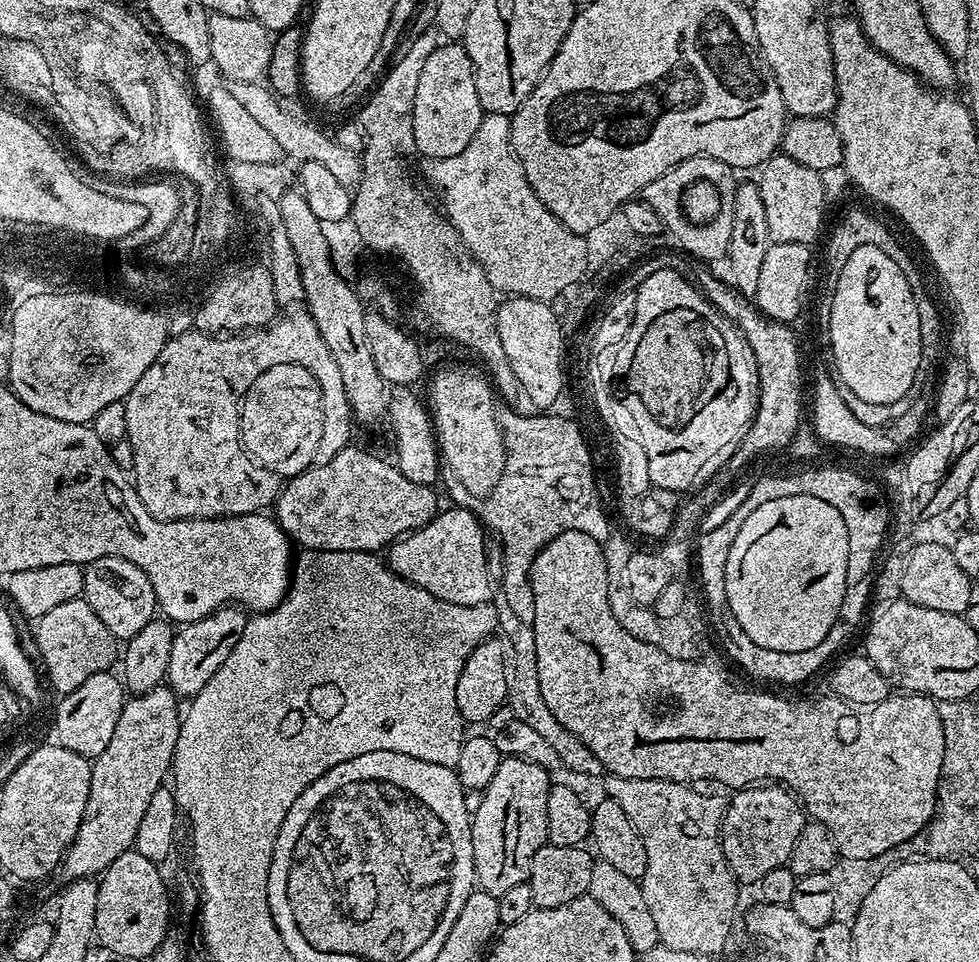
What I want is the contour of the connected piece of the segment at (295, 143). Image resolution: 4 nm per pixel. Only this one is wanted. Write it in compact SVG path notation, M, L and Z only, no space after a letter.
M237 83L232 92L239 105L274 138L275 142L278 142L285 157L289 156L296 162L318 162L319 165L326 166L342 185L352 186L357 183L362 167L361 157L337 144L331 135L327 136L324 133L325 129L319 123L314 128L304 128L304 124L288 120L288 116L284 116L284 112L280 112L280 108L276 108L276 104L272 104L272 100L269 100L270 88L259 83Z

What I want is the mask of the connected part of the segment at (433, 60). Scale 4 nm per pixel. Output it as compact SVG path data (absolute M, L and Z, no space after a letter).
M444 42L426 58L422 75L418 78L418 94L414 94L415 151L429 160L454 158L470 146L470 138L478 134L478 126L485 115L478 102L478 90L474 90L474 70L463 43Z

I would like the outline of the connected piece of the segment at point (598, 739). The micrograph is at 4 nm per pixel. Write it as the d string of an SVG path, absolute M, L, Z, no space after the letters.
M566 532L554 538L547 546L541 548L532 564L532 585L534 586L534 632L535 649L537 650L538 683L542 699L554 718L570 732L577 736L602 762L605 773L618 778L638 778L639 780L669 780L675 784L691 785L692 780L705 776L708 780L717 780L725 784L728 790L739 790L761 782L775 782L793 793L800 801L805 813L817 820L830 834L836 843L836 851L845 860L850 858L874 858L891 848L899 849L914 834L925 831L932 817L936 814L936 791L938 778L942 774L942 722L938 718L937 701L930 696L915 694L892 694L880 704L865 707L856 711L853 705L846 703L835 694L820 696L817 700L787 700L784 696L775 696L772 692L747 692L744 688L735 688L716 668L705 662L679 660L666 654L660 645L650 645L639 641L625 630L611 612L607 600L607 568L602 544L584 533Z

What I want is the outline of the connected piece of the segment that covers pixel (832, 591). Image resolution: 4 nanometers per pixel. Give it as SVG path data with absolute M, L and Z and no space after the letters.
M787 496L776 498L775 503L765 504L751 520L744 525L744 531L740 532L736 546L732 550L731 560L728 565L728 592L731 599L728 602L734 618L738 618L738 626L750 634L758 646L766 646L766 650L782 650L783 652L801 652L818 646L827 636L832 635L832 627L838 618L839 606L846 601L846 593L849 591L846 586L846 554L848 553L848 531L846 522L842 522L842 514L830 506L830 502L822 502L822 498L813 496Z

